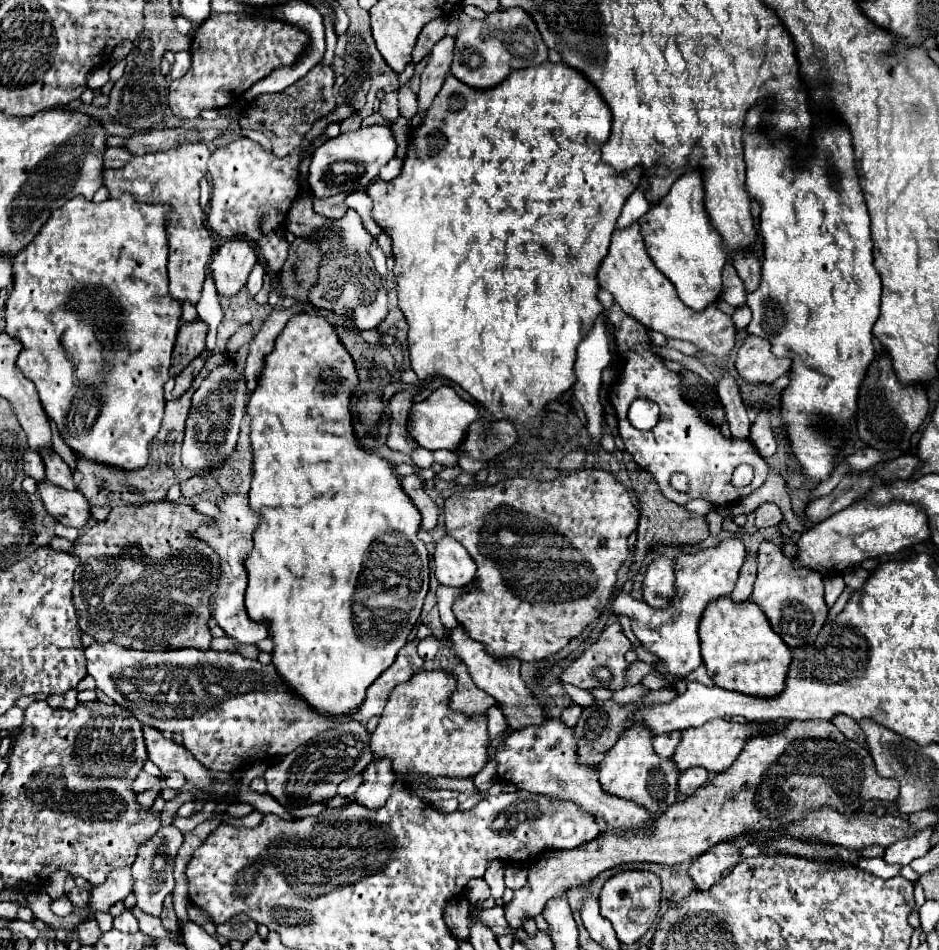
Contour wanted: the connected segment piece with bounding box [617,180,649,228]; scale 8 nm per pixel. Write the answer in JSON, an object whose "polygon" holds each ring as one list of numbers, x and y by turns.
{"polygon":[[647,180,641,182,641,186,627,198,623,210,621,210,621,216,617,220,617,228,625,228,629,226,631,222,639,220,647,210,649,210,649,202,645,200,645,192,647,190]]}

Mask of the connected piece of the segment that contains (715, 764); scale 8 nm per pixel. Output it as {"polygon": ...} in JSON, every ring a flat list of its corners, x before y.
{"polygon":[[720,718,710,720,702,726,692,727,681,732,681,744,675,750,675,756,671,756,671,760,677,768,677,772,685,772,687,768,695,768,695,766,701,766,713,774,725,772,737,760,739,752,743,750,743,744,747,742,747,738,753,732,757,732,757,724,753,724,753,722,737,724,737,722,729,722,729,720,725,722]]}

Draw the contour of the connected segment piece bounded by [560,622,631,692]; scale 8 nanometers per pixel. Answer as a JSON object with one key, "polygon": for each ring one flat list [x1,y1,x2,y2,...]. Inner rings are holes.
{"polygon":[[615,622,611,626,607,626,599,640,595,644,591,644,577,660,573,660,573,664,562,673,560,680,565,684,573,684,573,686,579,686,583,690,593,690,593,688,607,688,611,692,615,690,621,690,625,688,627,684,627,668,629,668,629,662,625,660,625,652,629,650,629,638,623,634,621,626]]}

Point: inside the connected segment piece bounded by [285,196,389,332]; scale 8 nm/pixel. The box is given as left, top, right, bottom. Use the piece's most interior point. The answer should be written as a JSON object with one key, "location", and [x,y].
{"location":[349,285]}

